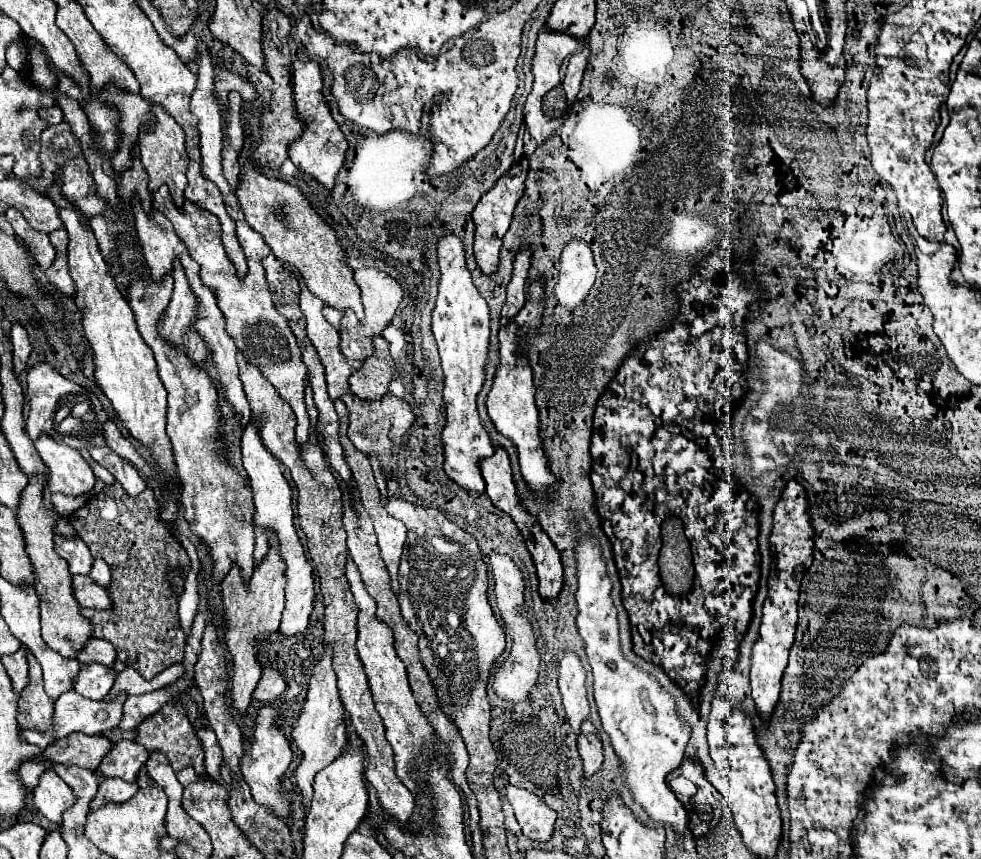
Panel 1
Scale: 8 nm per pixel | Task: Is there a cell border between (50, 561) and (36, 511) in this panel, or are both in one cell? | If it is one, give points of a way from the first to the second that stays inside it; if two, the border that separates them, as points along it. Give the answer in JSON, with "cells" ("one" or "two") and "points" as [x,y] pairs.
{"cells":"one","points":[[37,539]]}

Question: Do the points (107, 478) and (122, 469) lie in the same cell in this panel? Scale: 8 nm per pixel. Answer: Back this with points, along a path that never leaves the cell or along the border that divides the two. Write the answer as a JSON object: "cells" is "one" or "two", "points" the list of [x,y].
{"cells":"two","points":[[91,457],[94,460],[96,460],[98,464],[101,464],[104,468],[106,468],[106,470],[108,470],[110,474],[113,474],[115,481]]}

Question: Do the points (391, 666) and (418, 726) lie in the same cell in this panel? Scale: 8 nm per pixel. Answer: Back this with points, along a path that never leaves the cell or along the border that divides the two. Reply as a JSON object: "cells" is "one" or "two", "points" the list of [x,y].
{"cells":"one","points":[[401,697]]}

